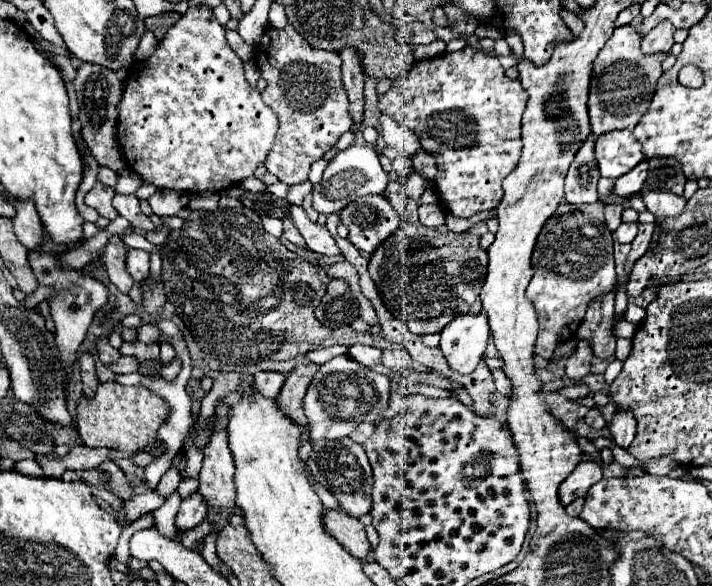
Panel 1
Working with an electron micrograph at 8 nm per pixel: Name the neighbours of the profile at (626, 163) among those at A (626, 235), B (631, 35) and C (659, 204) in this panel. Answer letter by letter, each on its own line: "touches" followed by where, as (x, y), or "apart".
A: apart
B: touches (615, 130)
C: apart

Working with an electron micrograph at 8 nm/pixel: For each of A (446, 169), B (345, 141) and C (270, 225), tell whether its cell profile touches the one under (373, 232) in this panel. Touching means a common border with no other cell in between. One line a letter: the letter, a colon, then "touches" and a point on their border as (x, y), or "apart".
A: apart
B: apart
C: apart

